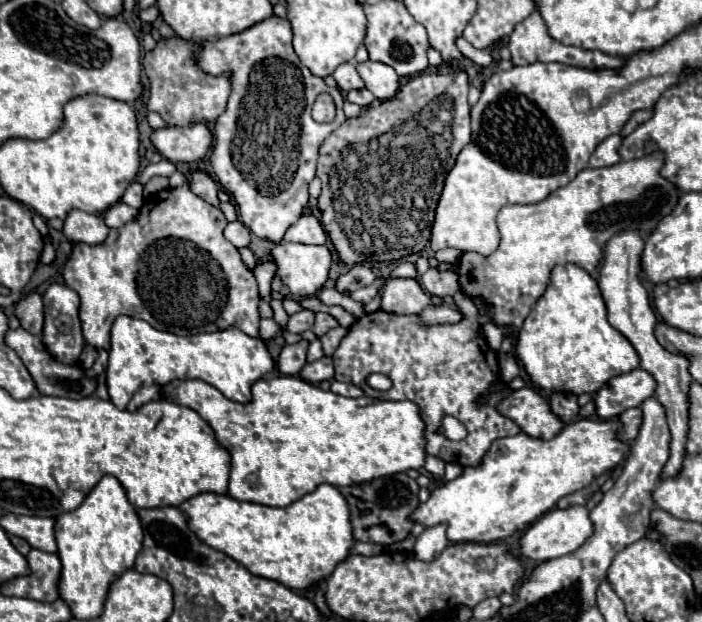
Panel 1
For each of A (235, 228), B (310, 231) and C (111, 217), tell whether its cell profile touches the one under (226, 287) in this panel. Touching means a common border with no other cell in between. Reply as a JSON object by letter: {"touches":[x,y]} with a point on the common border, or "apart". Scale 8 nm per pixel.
{"A":{"touches":[227,238]},"B":"apart","C":{"touches":[126,222]}}

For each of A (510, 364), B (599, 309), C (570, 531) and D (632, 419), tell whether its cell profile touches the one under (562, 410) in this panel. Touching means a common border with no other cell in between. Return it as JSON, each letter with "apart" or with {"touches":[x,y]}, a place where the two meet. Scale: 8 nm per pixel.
{"A":"apart","B":{"touches":[563,392]},"C":"apart","D":"apart"}

